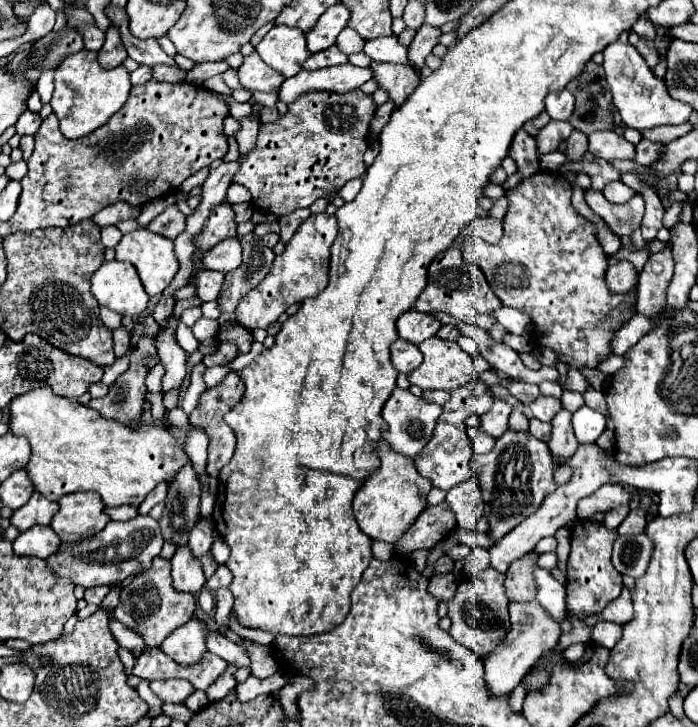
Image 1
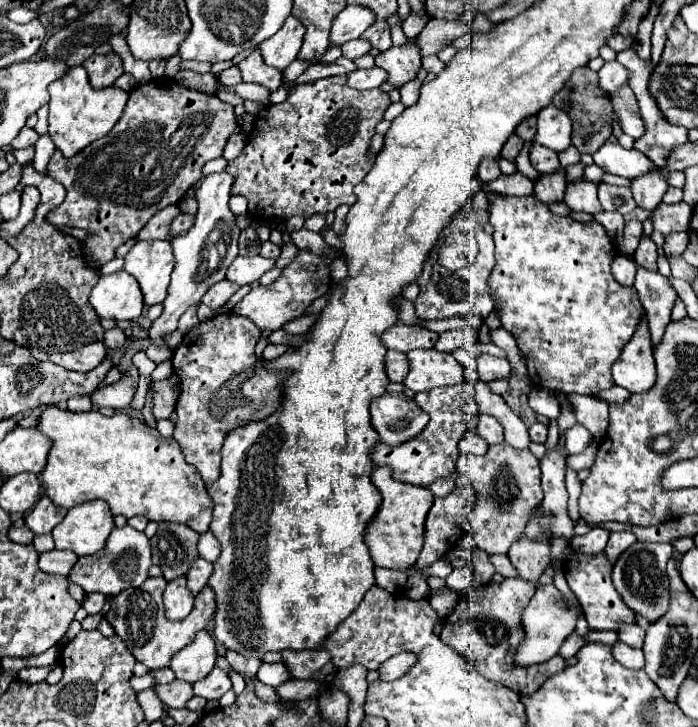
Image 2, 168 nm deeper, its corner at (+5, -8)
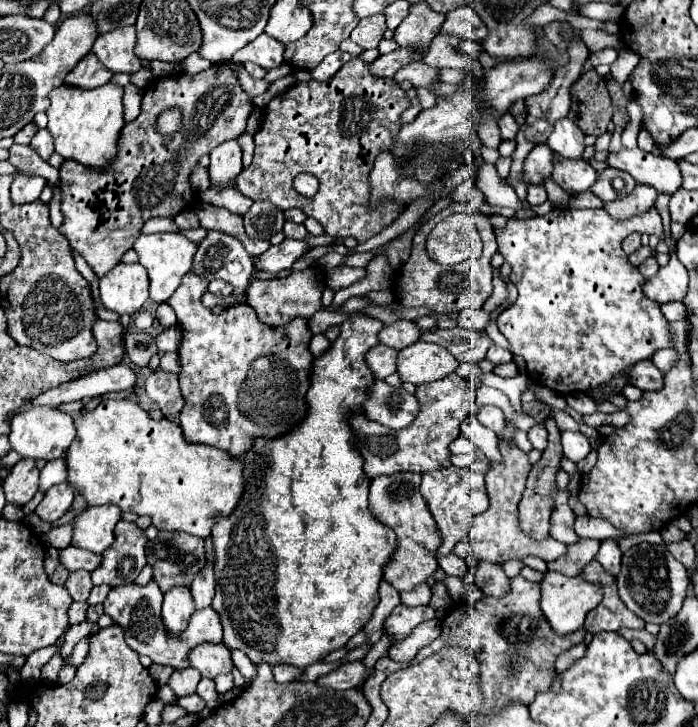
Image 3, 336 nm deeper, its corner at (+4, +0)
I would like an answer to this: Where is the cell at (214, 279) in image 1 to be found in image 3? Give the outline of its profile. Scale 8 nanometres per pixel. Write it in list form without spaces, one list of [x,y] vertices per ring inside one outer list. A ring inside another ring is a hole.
[[[213,280],[209,284],[209,292],[215,294],[215,296],[229,296],[233,292],[233,286],[229,282],[225,282],[225,280]]]

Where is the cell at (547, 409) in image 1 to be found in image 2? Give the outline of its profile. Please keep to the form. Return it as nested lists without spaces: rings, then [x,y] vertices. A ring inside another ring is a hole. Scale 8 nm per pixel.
[[[534,422],[532,426],[530,426],[530,438],[534,440],[534,442],[546,442],[546,436],[548,436],[548,426],[546,424],[542,424],[542,422]]]

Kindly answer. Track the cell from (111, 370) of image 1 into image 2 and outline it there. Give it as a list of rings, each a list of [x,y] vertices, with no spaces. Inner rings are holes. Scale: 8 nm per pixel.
[[[143,351],[137,352],[133,356],[132,361],[142,375],[151,375],[152,371],[156,368],[156,364]]]

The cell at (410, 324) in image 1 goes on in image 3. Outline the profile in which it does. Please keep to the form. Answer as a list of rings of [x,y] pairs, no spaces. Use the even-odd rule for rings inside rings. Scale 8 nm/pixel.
[[[397,320],[395,324],[391,326],[385,326],[381,332],[379,332],[379,342],[389,346],[389,348],[395,348],[395,350],[403,350],[405,346],[417,342],[421,336],[421,330],[409,322],[409,320]]]

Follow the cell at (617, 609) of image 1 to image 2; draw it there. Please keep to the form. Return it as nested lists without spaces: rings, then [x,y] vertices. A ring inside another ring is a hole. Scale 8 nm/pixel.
[[[624,624],[618,630],[618,640],[632,646],[632,648],[642,648],[644,642],[644,630],[638,624]]]

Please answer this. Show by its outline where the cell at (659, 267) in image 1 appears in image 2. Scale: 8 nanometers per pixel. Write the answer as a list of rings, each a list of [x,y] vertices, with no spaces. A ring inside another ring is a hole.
[[[640,318],[640,324],[632,340],[624,346],[620,358],[612,366],[614,384],[628,392],[644,392],[656,382],[656,368],[652,358],[652,342],[648,330],[648,318]]]

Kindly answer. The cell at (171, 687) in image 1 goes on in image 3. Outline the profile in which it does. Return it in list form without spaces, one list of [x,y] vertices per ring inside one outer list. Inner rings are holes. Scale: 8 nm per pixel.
[[[185,668],[185,670],[175,670],[167,684],[175,692],[175,696],[181,698],[181,696],[195,694],[199,680],[201,680],[201,674],[195,668]]]

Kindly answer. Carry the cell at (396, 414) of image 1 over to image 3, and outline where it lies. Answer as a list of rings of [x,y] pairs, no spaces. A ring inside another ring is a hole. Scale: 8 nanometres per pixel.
[[[375,380],[363,402],[363,414],[393,430],[407,428],[419,414],[419,402],[403,388],[393,388],[385,380]]]

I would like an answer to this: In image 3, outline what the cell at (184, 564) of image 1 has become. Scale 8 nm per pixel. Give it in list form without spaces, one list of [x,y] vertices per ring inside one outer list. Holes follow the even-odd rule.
[[[173,588],[165,594],[163,600],[163,626],[169,636],[179,636],[185,626],[189,624],[191,614],[195,612],[195,604],[191,598],[191,592],[185,588]]]

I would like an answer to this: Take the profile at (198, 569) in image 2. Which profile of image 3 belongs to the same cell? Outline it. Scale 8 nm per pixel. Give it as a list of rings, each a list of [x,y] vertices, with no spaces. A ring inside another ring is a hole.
[[[205,564],[205,568],[197,574],[197,578],[191,584],[191,594],[193,594],[193,600],[195,600],[195,608],[211,606],[213,594],[215,594],[213,564]]]

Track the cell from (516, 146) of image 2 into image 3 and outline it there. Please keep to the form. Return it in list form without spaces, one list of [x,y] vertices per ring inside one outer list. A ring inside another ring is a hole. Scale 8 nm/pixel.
[[[505,114],[505,118],[501,118],[499,126],[501,126],[501,138],[503,140],[513,140],[517,130],[519,130],[519,124],[515,122],[515,118],[511,114]]]

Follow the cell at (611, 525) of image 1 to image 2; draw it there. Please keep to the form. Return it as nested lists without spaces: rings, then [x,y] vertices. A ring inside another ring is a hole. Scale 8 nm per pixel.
[[[596,526],[586,536],[574,536],[572,546],[576,550],[584,550],[586,554],[598,554],[598,552],[602,552],[606,548],[608,536],[610,536],[610,530],[606,530],[602,526]]]

